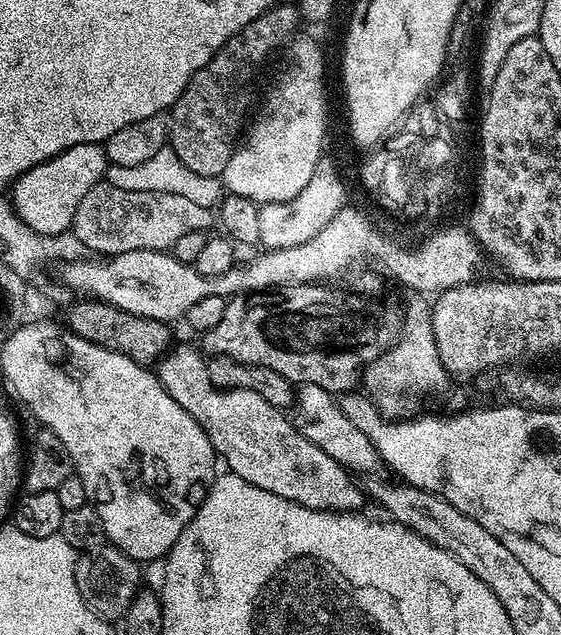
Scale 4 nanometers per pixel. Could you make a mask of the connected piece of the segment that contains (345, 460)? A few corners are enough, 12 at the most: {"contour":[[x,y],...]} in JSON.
{"contour":[[297,386],[292,420],[351,472],[383,468],[335,394]]}

